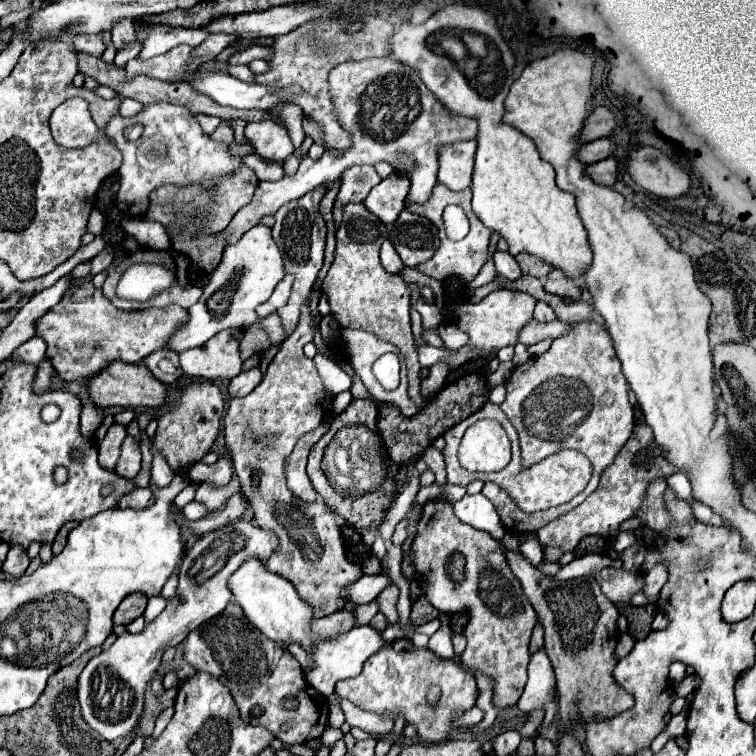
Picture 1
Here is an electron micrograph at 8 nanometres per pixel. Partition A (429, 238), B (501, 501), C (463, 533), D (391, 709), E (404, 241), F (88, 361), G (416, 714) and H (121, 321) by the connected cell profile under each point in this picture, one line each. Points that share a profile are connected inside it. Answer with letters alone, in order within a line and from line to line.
A E
B
C
D G
F H

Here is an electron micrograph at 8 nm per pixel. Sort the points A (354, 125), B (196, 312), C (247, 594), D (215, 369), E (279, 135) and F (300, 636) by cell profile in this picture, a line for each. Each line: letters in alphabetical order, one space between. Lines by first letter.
A
B
C F
D
E

